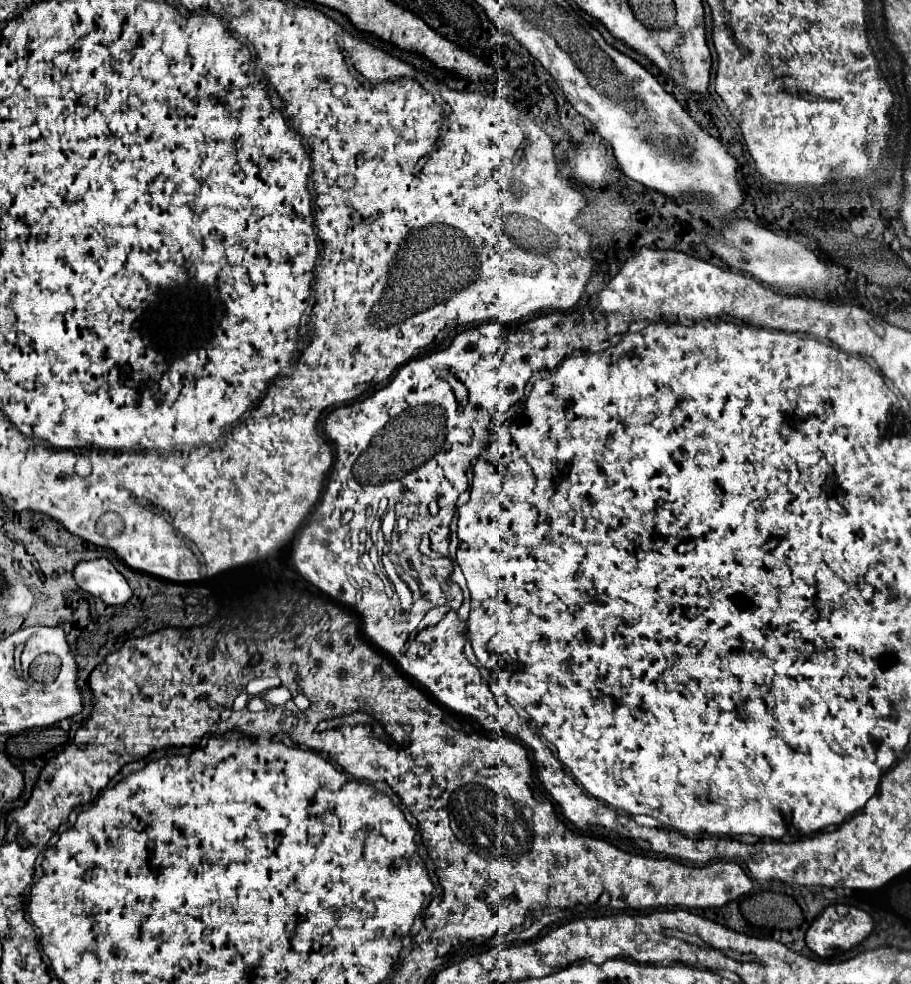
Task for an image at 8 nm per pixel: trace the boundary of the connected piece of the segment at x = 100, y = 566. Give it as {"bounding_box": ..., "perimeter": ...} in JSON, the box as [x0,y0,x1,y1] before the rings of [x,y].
{"bounding_box":[72,558,132,606],"perimeter":[[[108,558],[78,562],[72,570],[72,576],[84,592],[100,598],[110,606],[124,604],[132,598],[132,588]]]}

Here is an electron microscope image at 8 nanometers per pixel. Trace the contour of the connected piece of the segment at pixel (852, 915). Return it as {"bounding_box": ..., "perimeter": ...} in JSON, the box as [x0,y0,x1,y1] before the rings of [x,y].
{"bounding_box":[806,904,872,956],"perimeter":[[[834,904],[824,908],[810,924],[806,932],[806,946],[814,954],[824,956],[824,950],[828,948],[850,950],[852,946],[858,946],[870,932],[872,920],[868,912],[846,904]]]}

